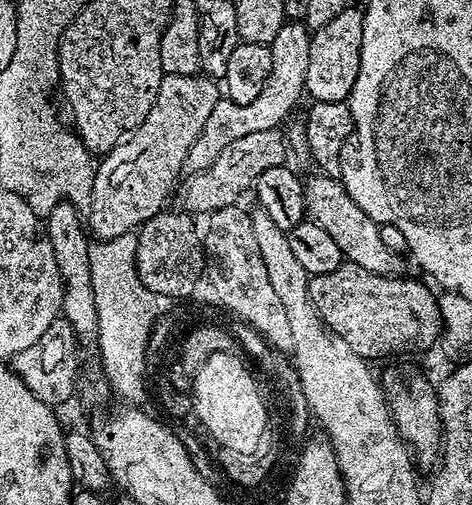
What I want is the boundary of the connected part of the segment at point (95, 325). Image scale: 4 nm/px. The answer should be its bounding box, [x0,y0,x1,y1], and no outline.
[47,203,99,341]

